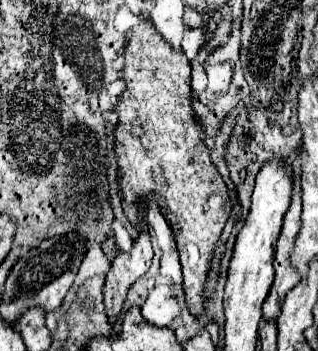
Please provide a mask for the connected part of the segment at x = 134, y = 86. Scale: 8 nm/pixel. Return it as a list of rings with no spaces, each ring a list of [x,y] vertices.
[[[143,20],[133,28],[123,58],[121,80],[125,82],[125,90],[115,104],[119,120],[113,146],[119,166],[117,178],[123,212],[133,224],[137,224],[143,214],[137,210],[137,198],[149,198],[161,206],[181,252],[187,304],[193,314],[201,314],[203,282],[209,272],[215,242],[229,218],[231,200],[223,178],[211,164],[209,150],[193,116],[189,86],[191,66],[187,56],[169,46],[149,20]]]

